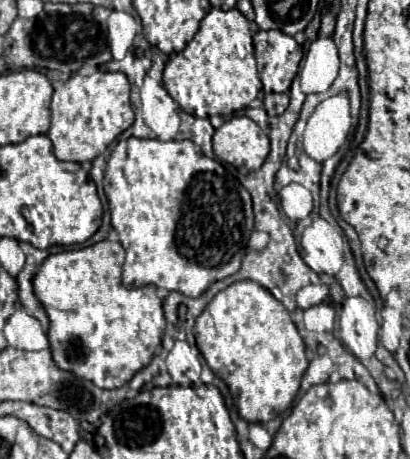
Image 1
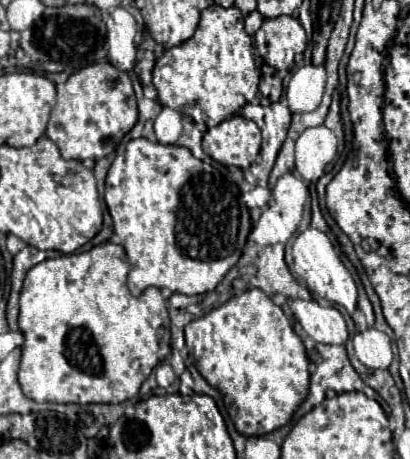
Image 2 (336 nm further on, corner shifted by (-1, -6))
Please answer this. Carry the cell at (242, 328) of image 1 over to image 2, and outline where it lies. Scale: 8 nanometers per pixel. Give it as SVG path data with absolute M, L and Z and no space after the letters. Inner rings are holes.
M249 289L231 297L211 313L189 323L184 335L186 345L193 351L197 371L211 387L221 391L231 421L245 437L267 435L283 427L309 393L309 357L305 353L303 341L293 331L283 309L259 289Z

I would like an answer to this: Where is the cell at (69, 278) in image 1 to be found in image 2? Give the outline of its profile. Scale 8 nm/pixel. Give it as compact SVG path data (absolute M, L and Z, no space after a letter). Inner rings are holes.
M105 241L83 253L45 259L27 273L19 301L19 327L25 337L19 383L29 399L37 403L123 403L139 393L141 383L171 349L169 315L159 289L150 287L139 297L129 293L127 271L123 247Z

